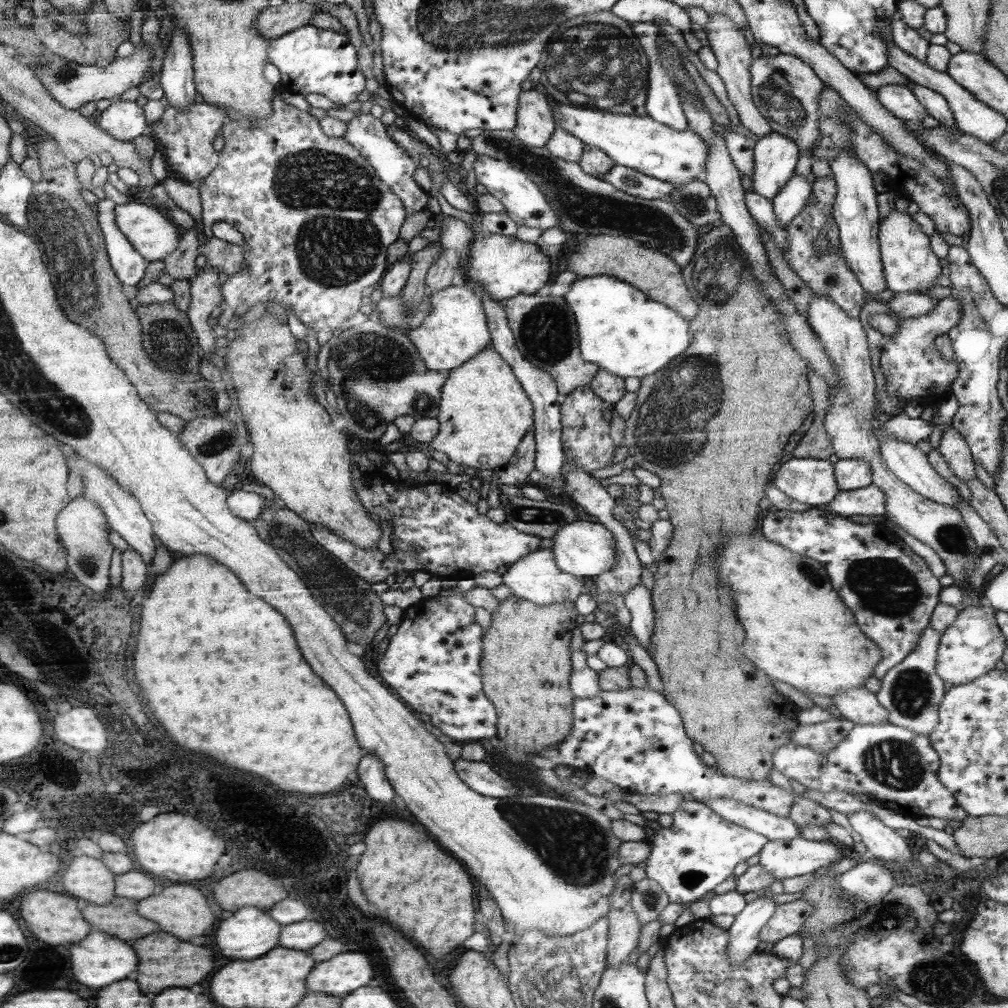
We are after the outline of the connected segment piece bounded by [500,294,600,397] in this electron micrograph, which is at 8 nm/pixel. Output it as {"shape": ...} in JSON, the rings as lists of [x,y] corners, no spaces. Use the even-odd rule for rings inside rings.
{"shape":[[[516,295],[500,302],[508,320],[508,326],[516,338],[520,352],[556,382],[558,392],[563,396],[577,388],[589,386],[600,371],[598,365],[587,361],[578,348],[578,328],[574,313],[563,296]]]}

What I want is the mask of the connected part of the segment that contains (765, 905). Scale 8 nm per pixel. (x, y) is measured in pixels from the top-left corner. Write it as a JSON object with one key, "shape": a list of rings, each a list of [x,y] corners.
{"shape":[[[761,892],[758,899],[749,902],[745,909],[740,914],[737,914],[734,924],[732,924],[731,928],[728,928],[731,965],[741,965],[750,955],[757,951],[758,944],[761,941],[762,929],[773,919],[778,906],[779,904],[774,898],[766,897],[766,894]]]}

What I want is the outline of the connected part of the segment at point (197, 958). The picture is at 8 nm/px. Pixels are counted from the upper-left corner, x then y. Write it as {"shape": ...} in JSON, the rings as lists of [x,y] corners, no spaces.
{"shape":[[[156,932],[156,934],[144,936],[142,940],[136,940],[134,948],[138,948],[138,956],[142,956],[142,972],[138,972],[136,980],[138,984],[142,984],[142,988],[146,988],[146,992],[154,992],[154,994],[172,986],[190,988],[194,984],[200,984],[214,972],[214,966],[216,966],[216,956],[210,948],[182,942],[176,936],[166,932]]]}

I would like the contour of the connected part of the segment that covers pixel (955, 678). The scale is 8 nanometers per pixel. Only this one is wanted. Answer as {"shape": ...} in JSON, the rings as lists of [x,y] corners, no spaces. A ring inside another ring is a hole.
{"shape":[[[988,604],[969,605],[961,608],[954,622],[941,634],[937,652],[936,672],[944,682],[950,684],[968,684],[979,676],[996,668],[996,663],[1006,650],[1007,638],[996,624],[997,610]]]}

